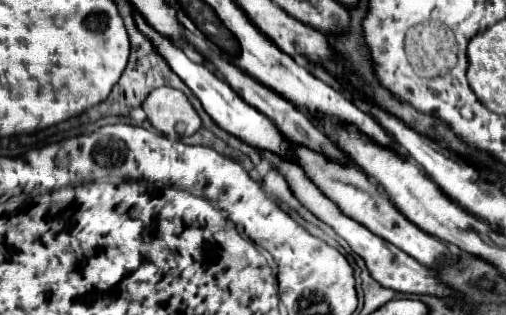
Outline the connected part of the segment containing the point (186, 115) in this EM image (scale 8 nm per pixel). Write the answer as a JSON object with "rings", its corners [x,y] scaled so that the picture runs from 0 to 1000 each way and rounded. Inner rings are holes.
{"rings":[[[340,276],[304,283],[281,346],[289,352],[300,403],[324,429],[383,429],[399,403],[399,378],[379,327],[372,327],[360,289]]]}

